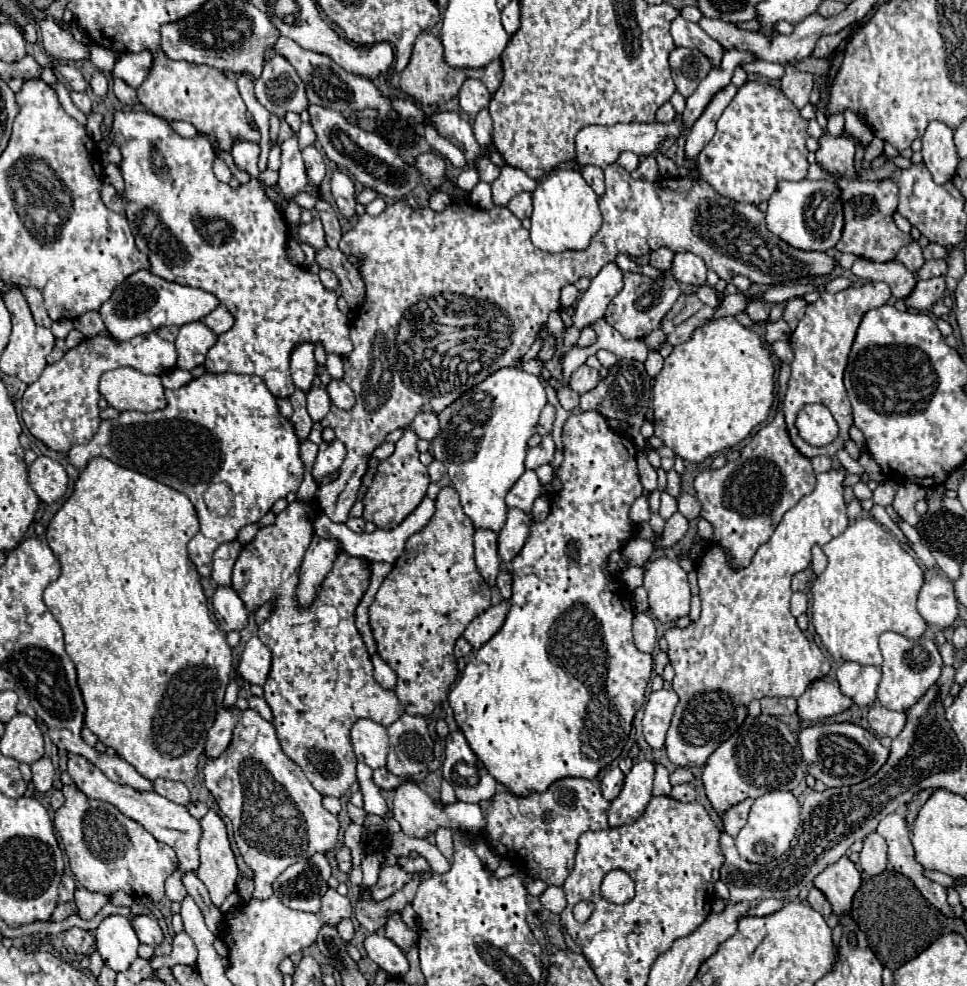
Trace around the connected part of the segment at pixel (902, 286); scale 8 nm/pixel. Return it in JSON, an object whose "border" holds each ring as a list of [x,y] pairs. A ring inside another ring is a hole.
{"border":[[[856,259],[856,263],[852,265],[852,273],[856,277],[862,277],[862,279],[888,283],[892,289],[892,295],[896,299],[906,299],[916,285],[914,273],[908,271],[900,261],[894,261],[894,259],[886,261],[886,263]]]}

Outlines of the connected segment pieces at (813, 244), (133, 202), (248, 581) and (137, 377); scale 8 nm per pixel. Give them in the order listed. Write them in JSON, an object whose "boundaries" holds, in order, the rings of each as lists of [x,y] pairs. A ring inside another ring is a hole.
{"boundaries":[[[[802,179],[802,181],[780,181],[774,195],[768,201],[768,211],[766,211],[766,225],[768,229],[778,235],[782,241],[786,241],[788,245],[796,247],[796,249],[804,249],[804,251],[828,251],[832,249],[838,239],[842,237],[842,225],[844,225],[844,213],[842,213],[842,201],[840,201],[840,189],[834,181],[810,181],[810,179]],[[814,193],[824,193],[824,197],[828,197],[830,207],[834,211],[834,221],[830,225],[830,229],[824,229],[820,233],[812,233],[808,231],[806,223],[804,223],[804,213],[808,209],[810,199],[814,197]]],[[[116,111],[110,139],[120,147],[124,157],[120,169],[126,185],[126,217],[138,249],[150,259],[150,271],[166,281],[212,293],[220,305],[234,315],[232,331],[218,335],[218,341],[206,355],[204,367],[208,373],[230,371],[258,375],[274,397],[290,397],[296,389],[290,375],[290,353],[296,345],[302,341],[312,345],[320,343],[326,353],[334,353],[338,357],[352,351],[348,317],[336,307],[338,293],[328,291],[320,283],[318,275],[288,261],[288,225],[256,177],[250,177],[250,181],[238,189],[218,181],[212,171],[212,147],[206,137],[180,137],[164,119],[146,111]]],[[[294,501],[276,517],[274,525],[262,527],[256,533],[254,541],[242,547],[242,553],[238,555],[234,563],[232,587],[250,611],[256,611],[260,605],[274,599],[274,611],[260,625],[258,637],[272,651],[272,669],[264,685],[264,699],[272,707],[272,713],[274,713],[272,723],[282,743],[282,751],[304,769],[308,781],[314,785],[318,793],[342,797],[356,783],[356,757],[350,743],[350,727],[362,717],[388,727],[390,723],[394,723],[398,717],[404,715],[404,709],[394,691],[386,691],[374,681],[370,655],[354,625],[354,609],[360,603],[370,579],[368,561],[340,553],[338,559],[334,561],[330,575],[320,587],[318,597],[312,603],[312,607],[300,609],[296,605],[294,593],[298,585],[298,571],[300,571],[304,551],[308,549],[310,539],[314,537],[312,523],[318,517],[318,513],[320,509],[316,501],[310,501],[310,503]]],[[[132,367],[106,371],[100,393],[118,411],[158,411],[166,407],[164,387],[158,375],[144,375]]]]}

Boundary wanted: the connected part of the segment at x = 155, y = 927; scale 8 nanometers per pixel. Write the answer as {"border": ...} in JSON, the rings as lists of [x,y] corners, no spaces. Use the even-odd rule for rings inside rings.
{"border":[[[136,915],[130,923],[132,923],[140,943],[146,943],[146,945],[154,947],[154,945],[158,945],[164,939],[162,929],[160,929],[156,917],[152,917],[152,915]]]}

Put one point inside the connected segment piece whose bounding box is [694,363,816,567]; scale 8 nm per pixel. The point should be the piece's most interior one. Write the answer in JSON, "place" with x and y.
{"place":[744,500]}

